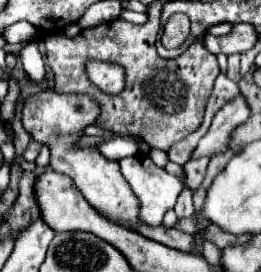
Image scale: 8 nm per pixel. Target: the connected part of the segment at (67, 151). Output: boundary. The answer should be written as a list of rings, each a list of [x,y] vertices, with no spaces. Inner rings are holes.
[[[48,88],[40,94],[30,96],[24,102],[22,122],[34,140],[50,146],[50,152],[52,152],[50,168],[70,176],[72,182],[76,184],[76,188],[82,192],[82,196],[100,214],[104,214],[106,218],[110,218],[112,222],[116,222],[120,226],[132,228],[134,232],[150,238],[150,240],[156,240],[164,246],[190,252],[190,248],[192,248],[192,236],[190,234],[184,234],[176,228],[166,228],[166,226],[148,226],[146,222],[140,220],[140,202],[138,202],[136,194],[132,194],[132,188],[128,188],[128,182],[122,178],[118,162],[106,160],[96,150],[96,146],[74,148],[74,142],[80,140],[80,132],[96,120],[98,112],[100,112],[98,104],[86,94],[56,94],[54,90]]]

